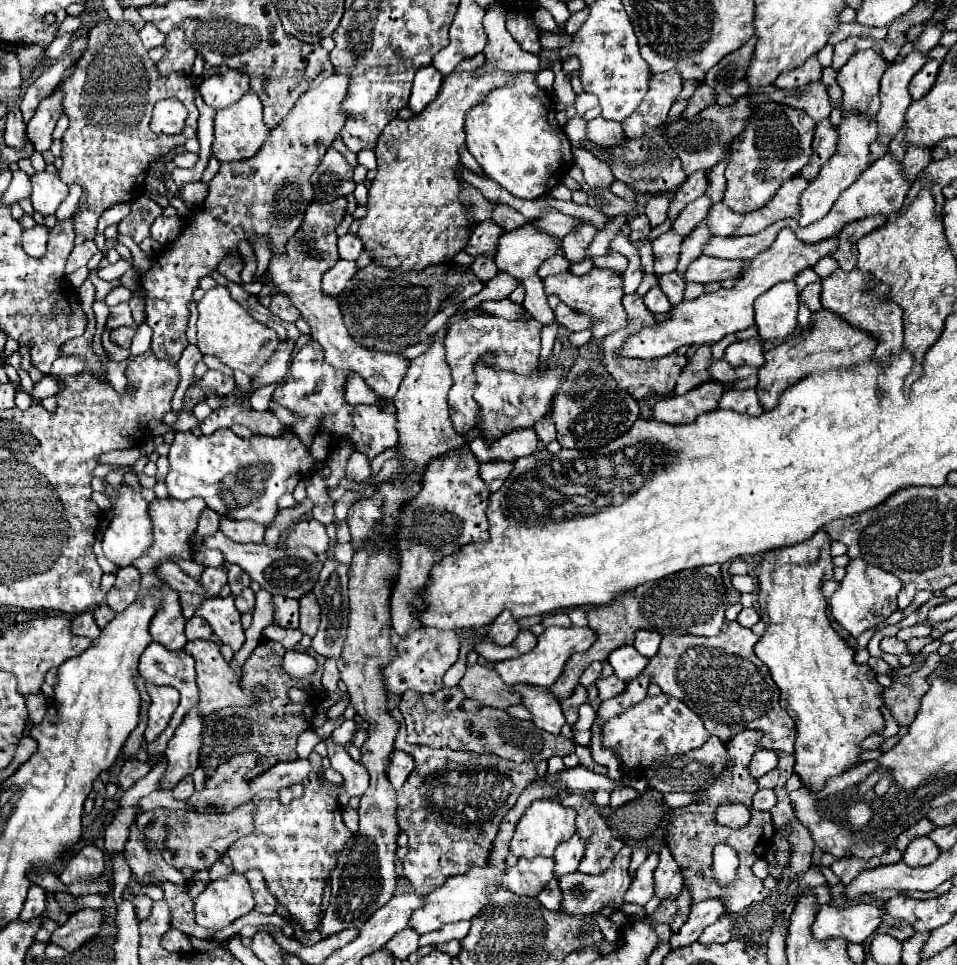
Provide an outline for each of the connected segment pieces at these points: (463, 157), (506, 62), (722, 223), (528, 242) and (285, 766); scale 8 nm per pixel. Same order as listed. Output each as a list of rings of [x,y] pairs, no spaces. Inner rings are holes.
[[[466,147],[464,149],[460,149],[460,161],[462,161],[462,165],[468,169],[468,171],[472,171],[472,173],[476,173],[476,175],[480,175],[480,177],[484,177],[484,171],[482,171],[482,167],[478,165],[478,161],[466,151]]]
[[[492,5],[484,17],[484,31],[488,35],[488,43],[484,47],[486,59],[502,71],[540,71],[540,57],[528,51],[522,51],[514,37],[506,31],[506,11],[502,5]]]
[[[722,201],[712,205],[706,215],[706,227],[712,235],[736,233],[740,223],[742,223],[742,213],[732,213],[730,207],[726,207]]]
[[[530,225],[522,227],[522,229],[514,229],[514,231],[506,231],[500,235],[498,245],[496,245],[496,265],[500,273],[508,273],[512,277],[516,277],[520,281],[520,285],[526,289],[526,297],[524,297],[524,309],[532,315],[532,319],[540,321],[542,325],[548,325],[554,321],[554,313],[546,303],[546,293],[544,293],[544,285],[542,279],[538,277],[538,267],[542,265],[542,261],[550,255],[556,253],[556,243],[552,235],[540,233],[536,229],[532,229]]]
[[[308,759],[278,763],[270,771],[262,773],[260,777],[254,777],[250,781],[250,789],[252,789],[252,795],[256,795],[262,789],[278,791],[282,787],[290,787],[292,783],[302,783],[310,773],[312,773],[312,763]]]

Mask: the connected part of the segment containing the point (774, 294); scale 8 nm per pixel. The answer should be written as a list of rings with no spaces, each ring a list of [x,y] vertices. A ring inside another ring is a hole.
[[[784,281],[768,289],[756,299],[756,325],[764,339],[784,339],[798,327],[798,289],[792,281]]]

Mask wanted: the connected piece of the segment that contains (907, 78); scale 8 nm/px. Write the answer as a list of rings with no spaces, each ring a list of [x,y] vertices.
[[[914,49],[910,55],[906,55],[906,59],[902,63],[890,65],[886,69],[886,73],[882,75],[882,83],[880,83],[882,107],[876,115],[880,135],[878,135],[878,141],[874,141],[874,145],[870,145],[870,151],[874,153],[876,159],[888,151],[888,143],[902,129],[906,111],[912,103],[908,85],[910,85],[912,77],[924,67],[926,59],[928,59],[928,55]]]

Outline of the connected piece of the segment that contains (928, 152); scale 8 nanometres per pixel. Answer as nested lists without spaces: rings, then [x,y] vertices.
[[[908,145],[906,157],[904,157],[904,171],[910,175],[910,181],[916,179],[916,175],[932,161],[932,149],[922,145]]]

